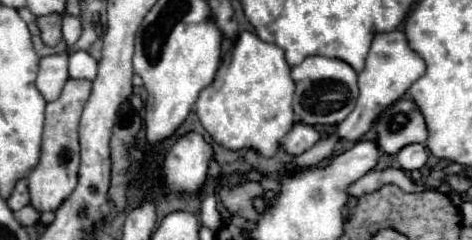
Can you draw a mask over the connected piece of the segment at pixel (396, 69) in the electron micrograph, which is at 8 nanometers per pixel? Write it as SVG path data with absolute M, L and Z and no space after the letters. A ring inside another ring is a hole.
M390 31L390 33L380 33L374 37L368 59L366 59L366 67L364 71L358 75L358 85L360 85L360 97L356 101L354 111L338 125L338 129L334 131L334 139L348 139L348 141L358 141L374 123L374 119L394 101L398 101L406 89L424 75L426 65L424 61L408 47L408 41L404 37L402 31Z

